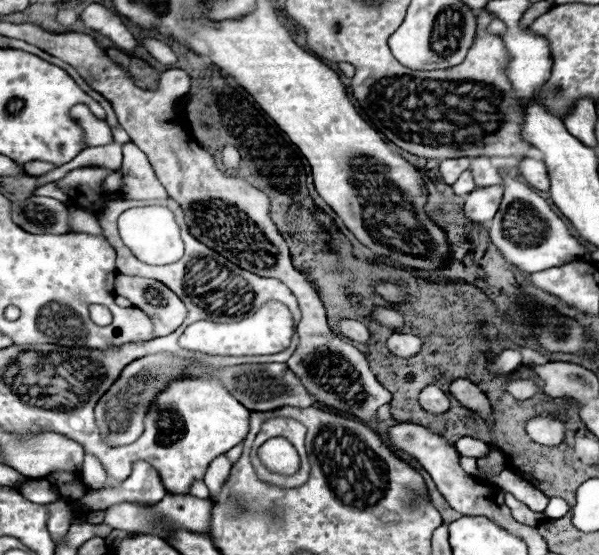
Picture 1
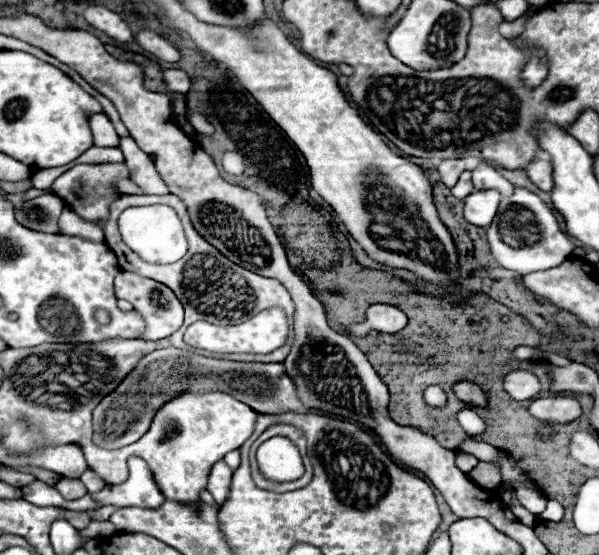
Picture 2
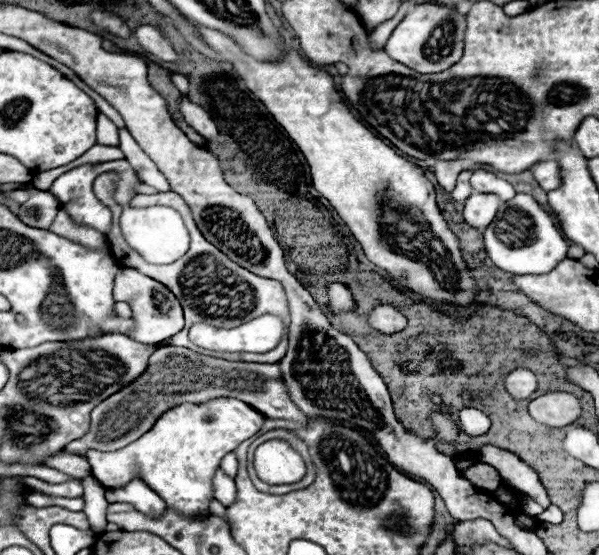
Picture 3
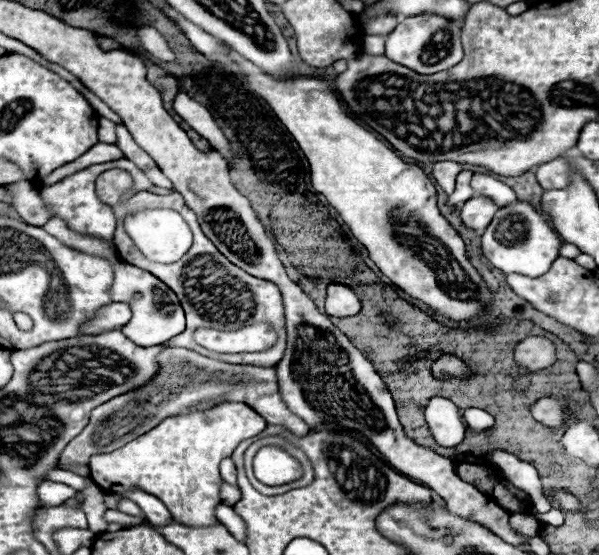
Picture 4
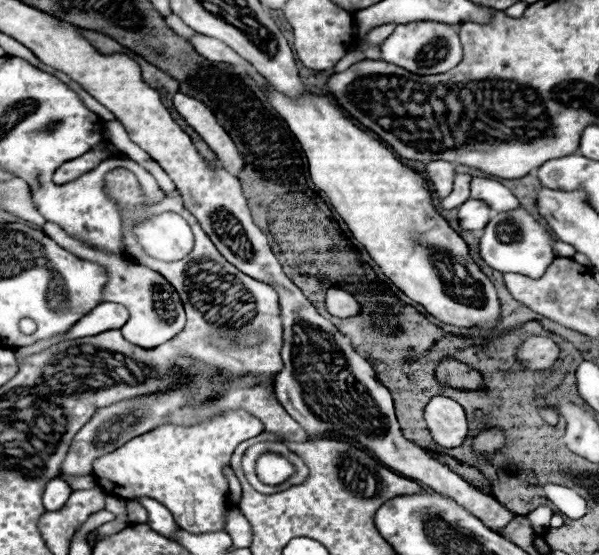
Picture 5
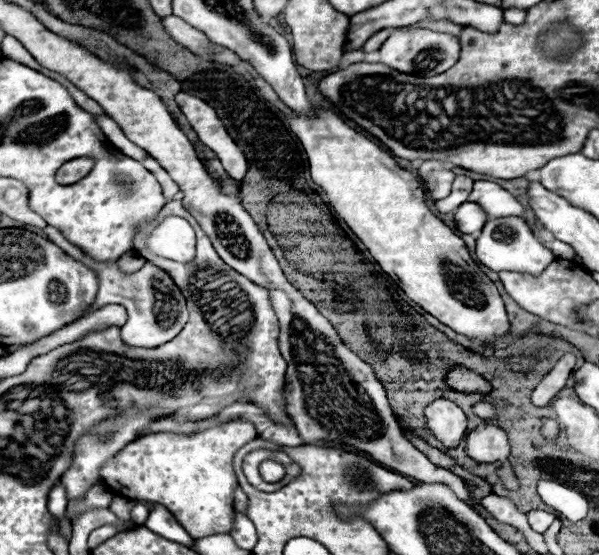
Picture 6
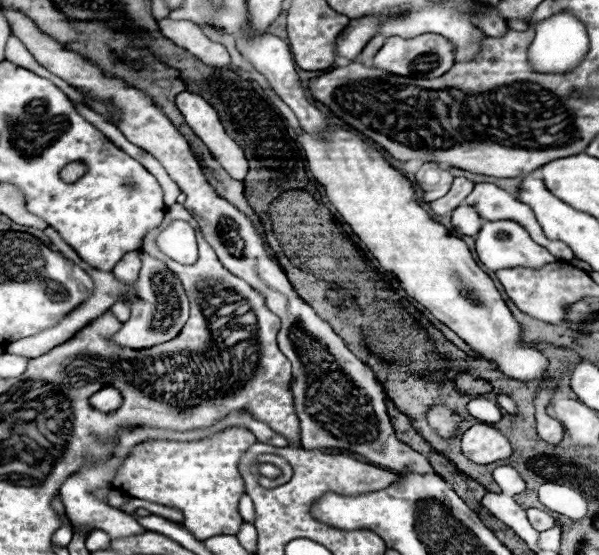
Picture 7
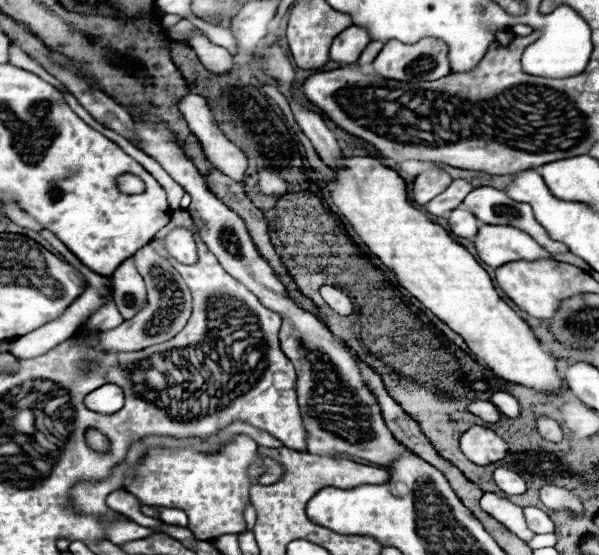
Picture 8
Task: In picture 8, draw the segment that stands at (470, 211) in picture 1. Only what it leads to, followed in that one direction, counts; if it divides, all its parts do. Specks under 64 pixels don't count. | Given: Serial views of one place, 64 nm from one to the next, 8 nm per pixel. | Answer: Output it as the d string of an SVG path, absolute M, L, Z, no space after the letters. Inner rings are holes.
M456 208L450 214L450 228L460 238L474 238L478 228L480 228L480 222L478 222L478 218L470 210Z

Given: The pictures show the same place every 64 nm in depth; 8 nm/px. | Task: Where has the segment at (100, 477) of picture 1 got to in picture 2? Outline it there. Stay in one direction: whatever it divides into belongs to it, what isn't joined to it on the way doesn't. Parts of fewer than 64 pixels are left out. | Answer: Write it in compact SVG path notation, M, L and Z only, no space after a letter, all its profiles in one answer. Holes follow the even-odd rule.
M88 466L86 472L80 476L80 480L82 480L84 486L86 486L88 490L92 490L92 492L100 492L100 490L106 486L106 482L100 478L100 474L94 472L90 466Z

